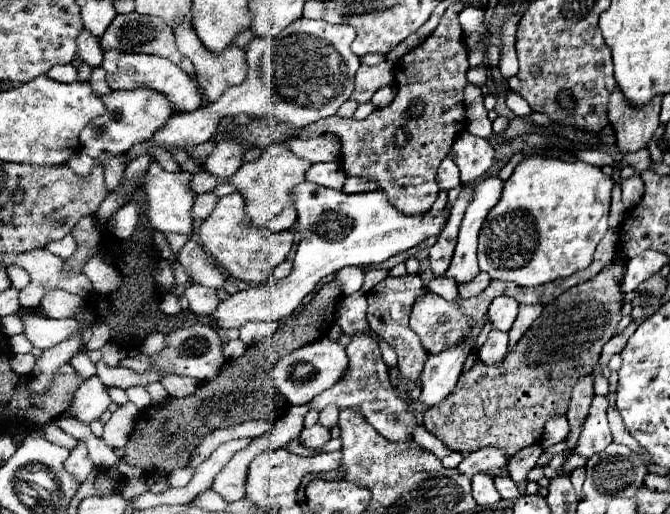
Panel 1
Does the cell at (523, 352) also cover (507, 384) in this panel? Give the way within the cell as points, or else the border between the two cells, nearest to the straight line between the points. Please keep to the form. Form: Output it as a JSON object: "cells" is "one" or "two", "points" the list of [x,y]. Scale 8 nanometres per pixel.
{"cells":"one","points":[[522,370]]}

